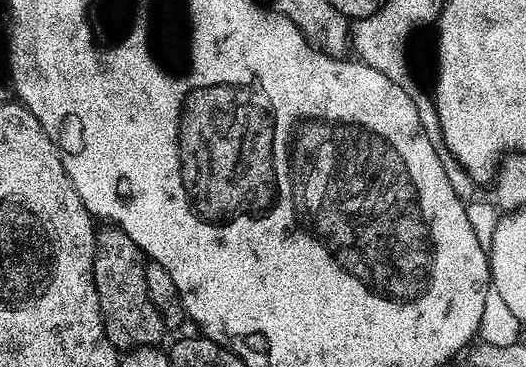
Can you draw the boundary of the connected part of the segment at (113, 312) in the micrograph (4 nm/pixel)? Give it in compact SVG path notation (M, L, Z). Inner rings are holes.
M102 226L94 233L94 285L102 311L102 325L108 342L116 349L148 348L161 345L167 328L148 298L147 261L136 242L117 226Z

